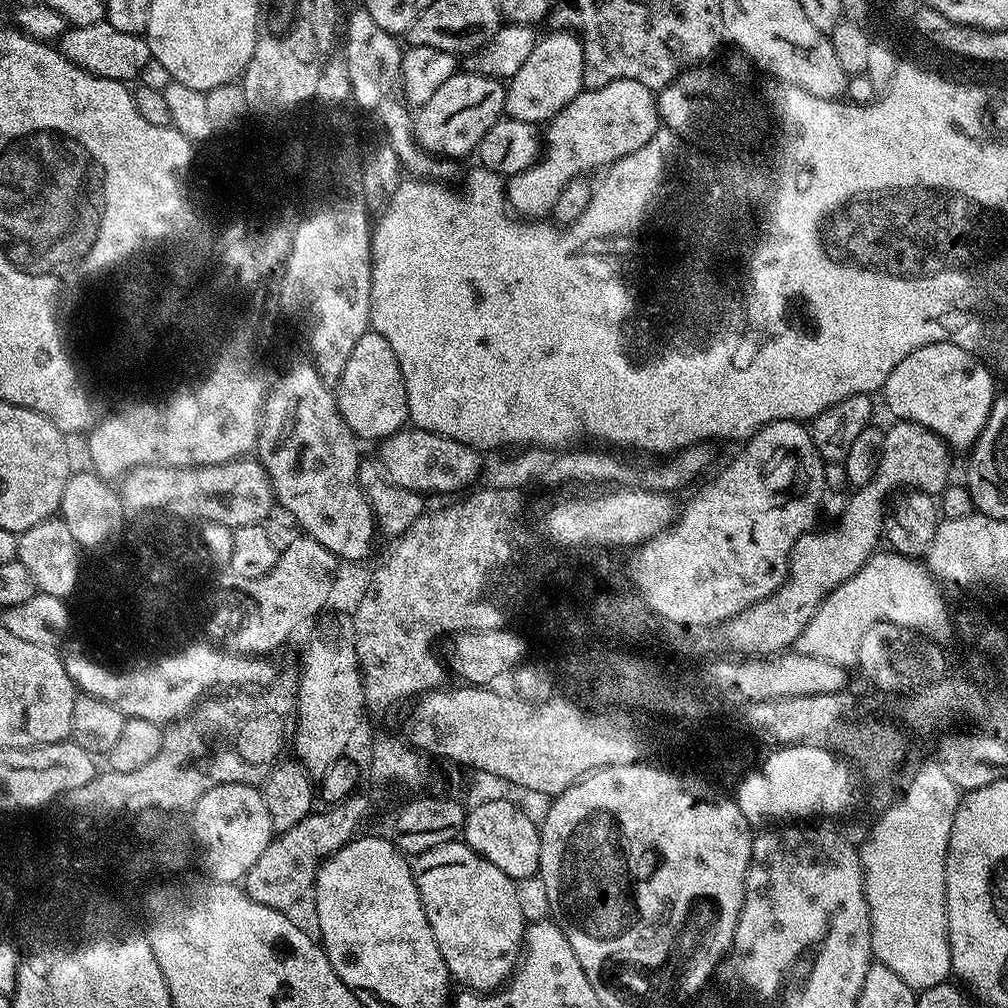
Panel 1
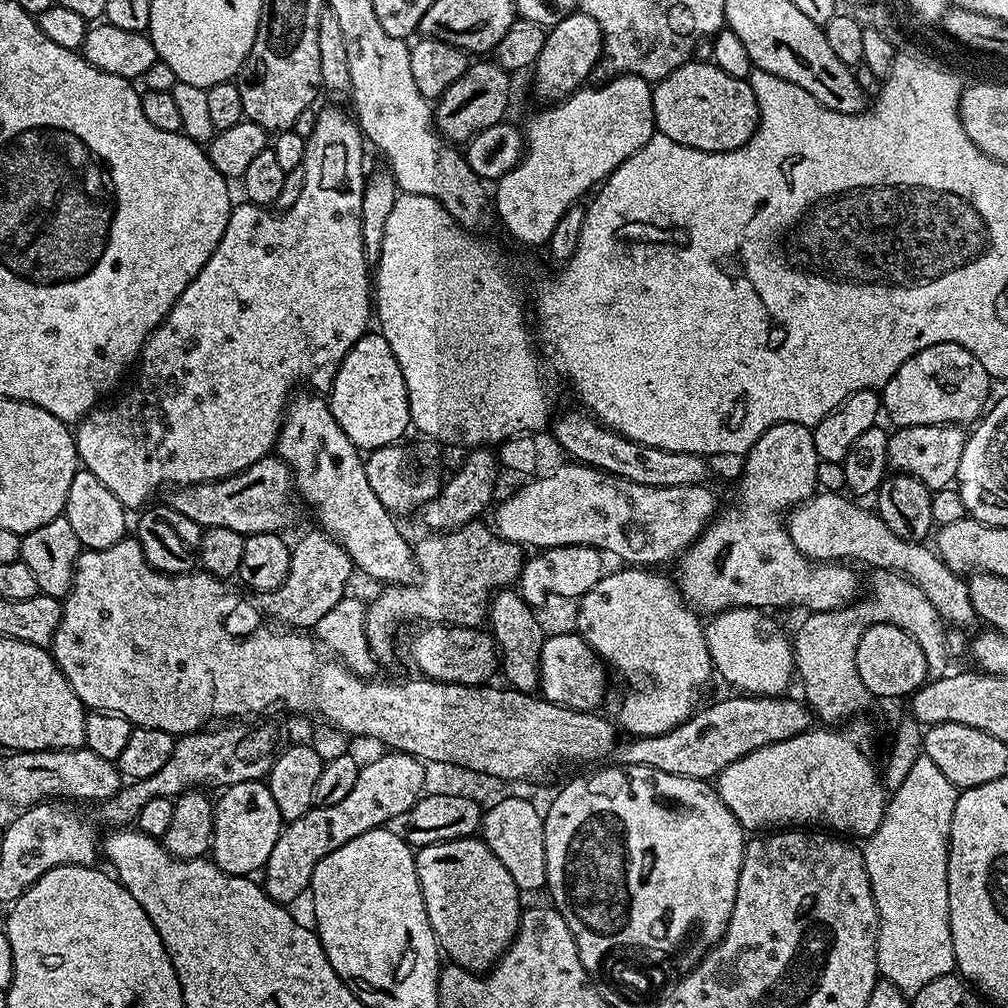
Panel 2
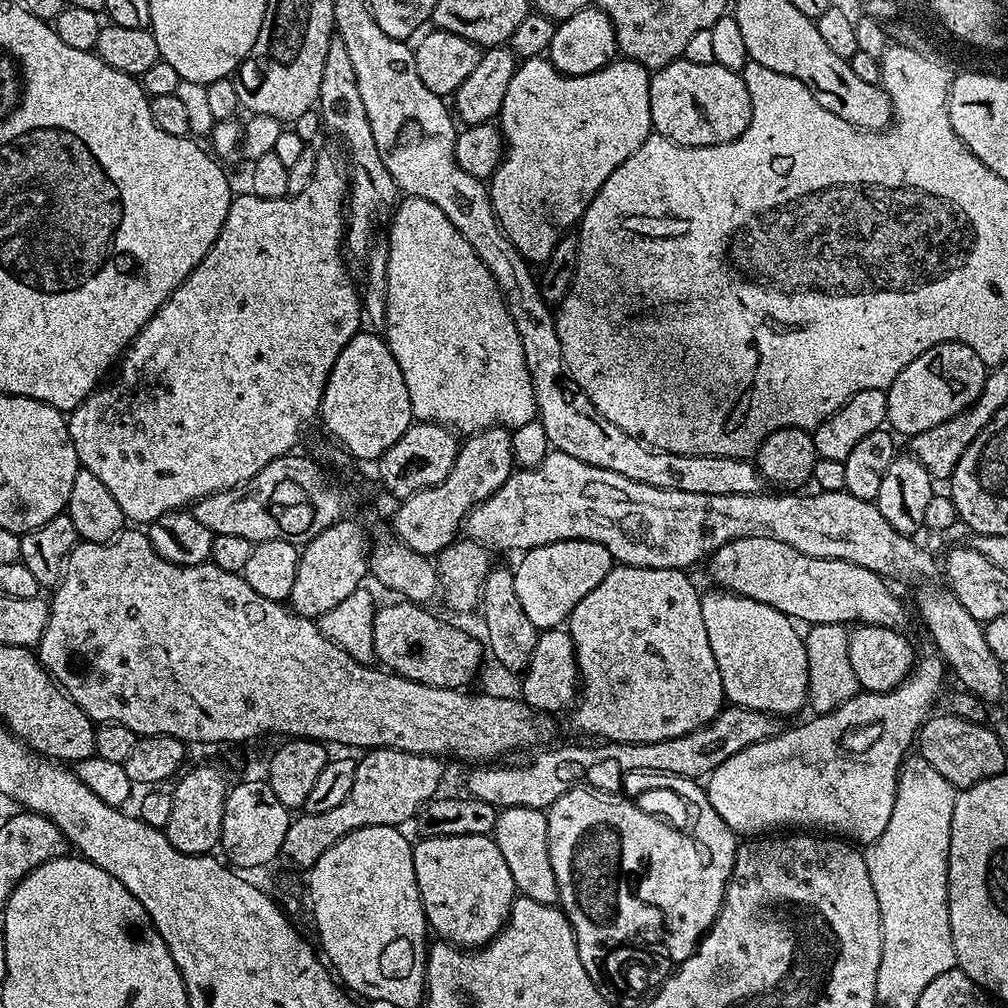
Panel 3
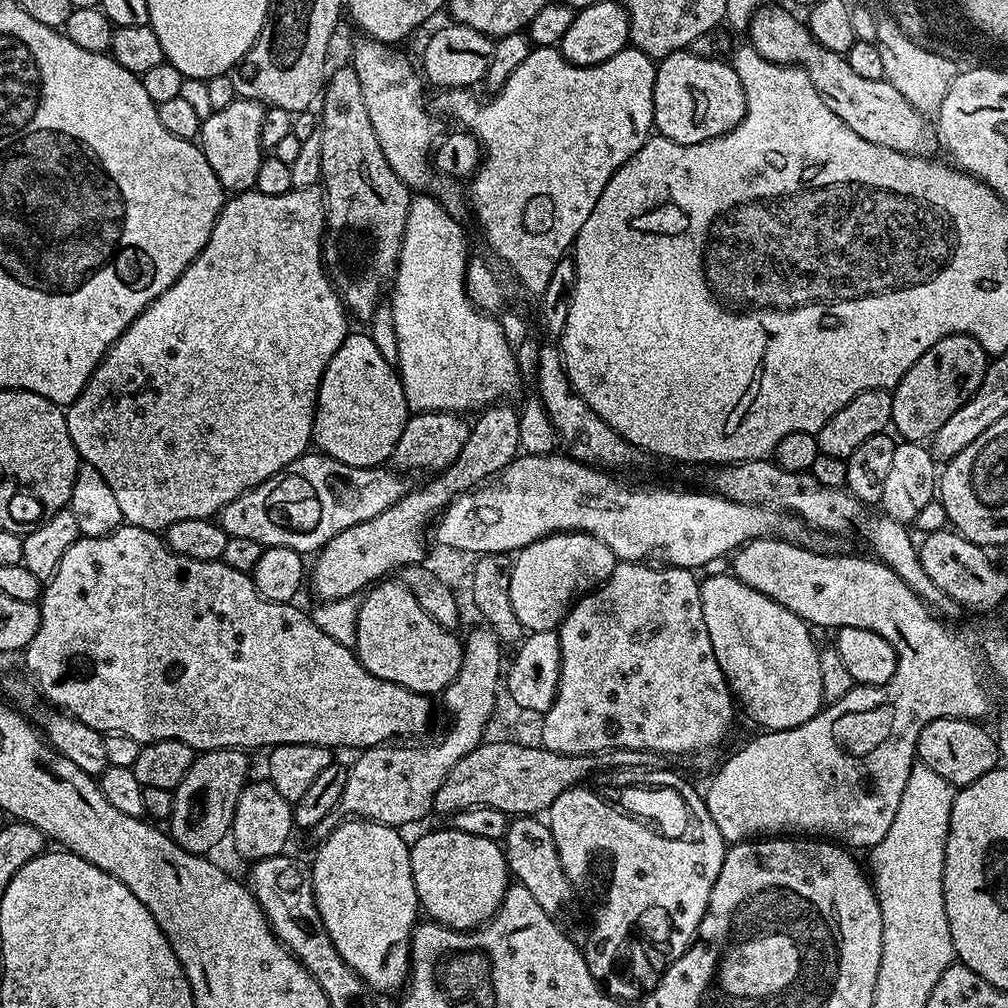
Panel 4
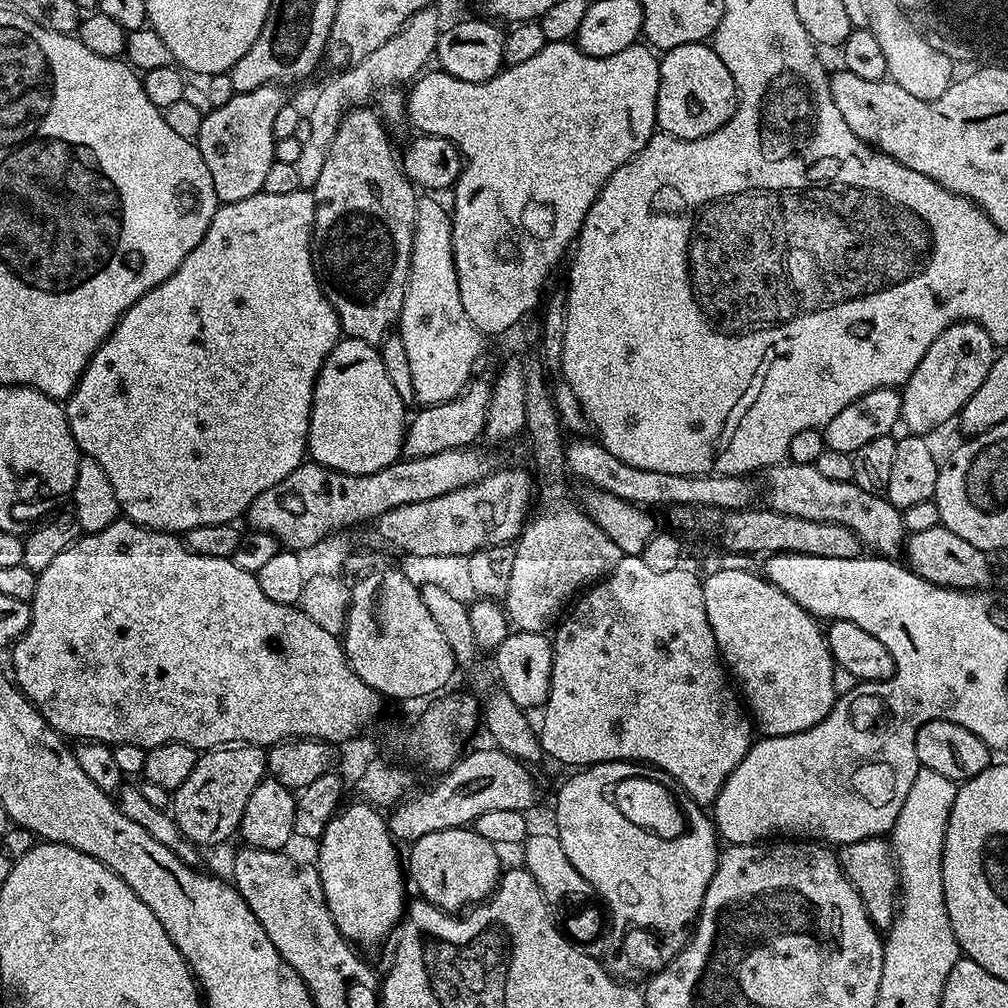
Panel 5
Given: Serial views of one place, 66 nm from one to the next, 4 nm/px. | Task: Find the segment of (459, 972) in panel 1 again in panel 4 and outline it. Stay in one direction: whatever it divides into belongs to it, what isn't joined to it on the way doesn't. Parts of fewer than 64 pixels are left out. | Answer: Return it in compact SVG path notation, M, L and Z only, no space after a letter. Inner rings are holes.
M445 826L418 837L416 841L413 839L410 847L414 890L420 899L423 915L428 915L425 917L429 921L467 932L492 919L510 887L508 859L497 841Z

